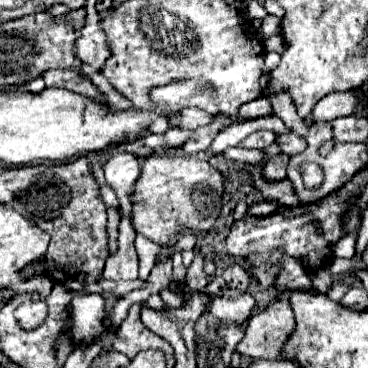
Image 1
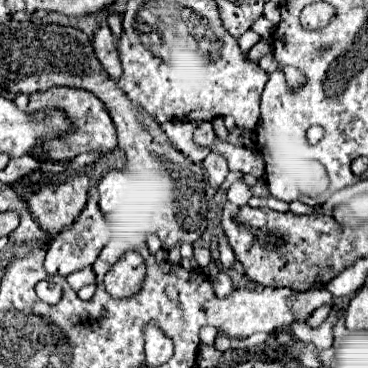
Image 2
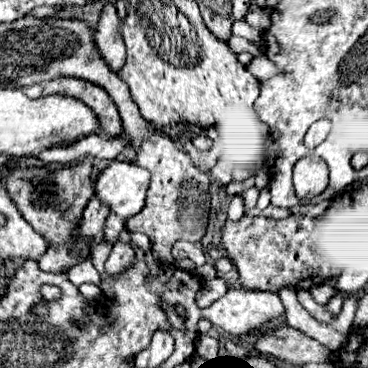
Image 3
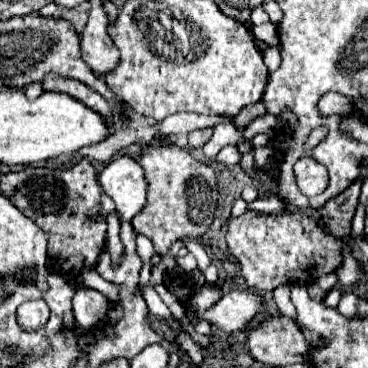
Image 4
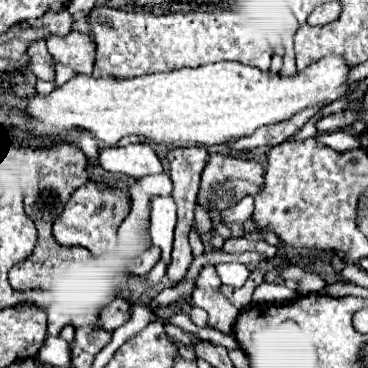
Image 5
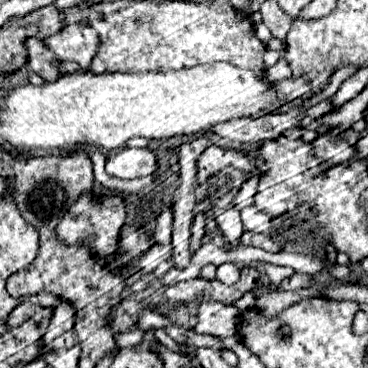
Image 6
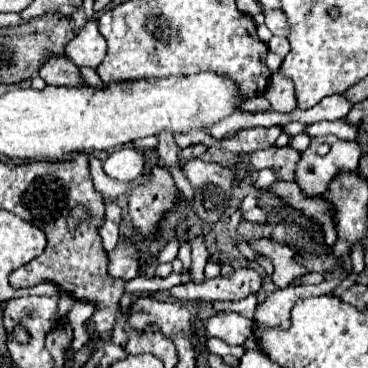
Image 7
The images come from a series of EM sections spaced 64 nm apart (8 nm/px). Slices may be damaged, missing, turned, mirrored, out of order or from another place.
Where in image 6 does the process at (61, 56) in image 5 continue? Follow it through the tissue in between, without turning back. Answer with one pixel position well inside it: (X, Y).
(74, 43)

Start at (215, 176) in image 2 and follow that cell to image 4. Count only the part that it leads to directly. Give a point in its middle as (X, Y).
(230, 155)

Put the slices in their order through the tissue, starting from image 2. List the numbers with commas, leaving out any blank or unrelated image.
2, 3, 4, 1, 7, 6, 5

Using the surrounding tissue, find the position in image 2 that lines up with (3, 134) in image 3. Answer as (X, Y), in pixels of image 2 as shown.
(2, 141)

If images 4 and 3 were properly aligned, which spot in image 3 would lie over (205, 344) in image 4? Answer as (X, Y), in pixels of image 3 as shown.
(203, 337)

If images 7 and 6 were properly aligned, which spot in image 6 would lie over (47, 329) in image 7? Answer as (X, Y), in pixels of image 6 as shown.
(49, 338)

